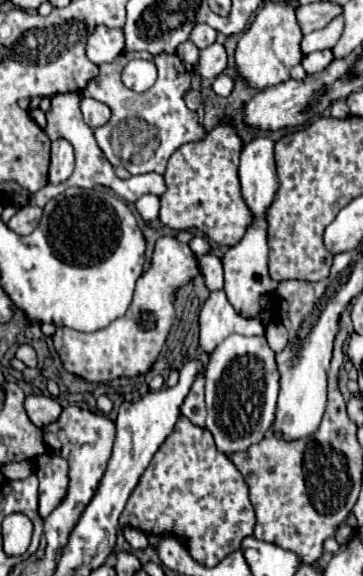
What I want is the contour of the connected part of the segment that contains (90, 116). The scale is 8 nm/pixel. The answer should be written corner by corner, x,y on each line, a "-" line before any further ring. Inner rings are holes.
83,98
81,100
81,112
85,122
95,130
99,126
103,126
109,118
111,118
111,110
109,106
105,106
103,102
97,102
93,98

